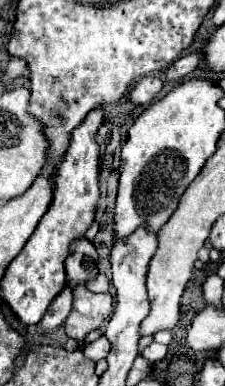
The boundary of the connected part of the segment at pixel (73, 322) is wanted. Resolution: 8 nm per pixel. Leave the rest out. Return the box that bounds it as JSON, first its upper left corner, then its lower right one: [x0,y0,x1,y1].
[64,283,114,349]

